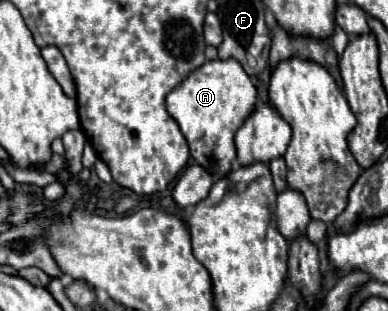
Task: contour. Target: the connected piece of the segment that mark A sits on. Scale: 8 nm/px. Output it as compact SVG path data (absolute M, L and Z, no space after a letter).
M235 59L205 61L167 95L167 111L181 127L191 157L199 165L209 167L215 181L231 171L231 163L235 161L235 131L241 127L245 117L249 117L255 103L257 89Z

